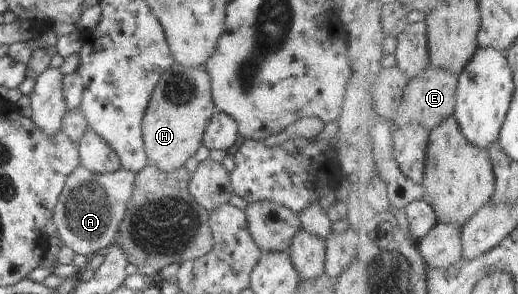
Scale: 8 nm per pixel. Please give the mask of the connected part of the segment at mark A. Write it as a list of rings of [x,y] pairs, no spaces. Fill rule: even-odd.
[[[83,165],[69,174],[54,207],[52,219],[62,243],[76,254],[89,258],[104,253],[117,238],[119,225],[127,211],[127,202],[133,193],[135,176],[125,167],[97,175],[87,171]]]

